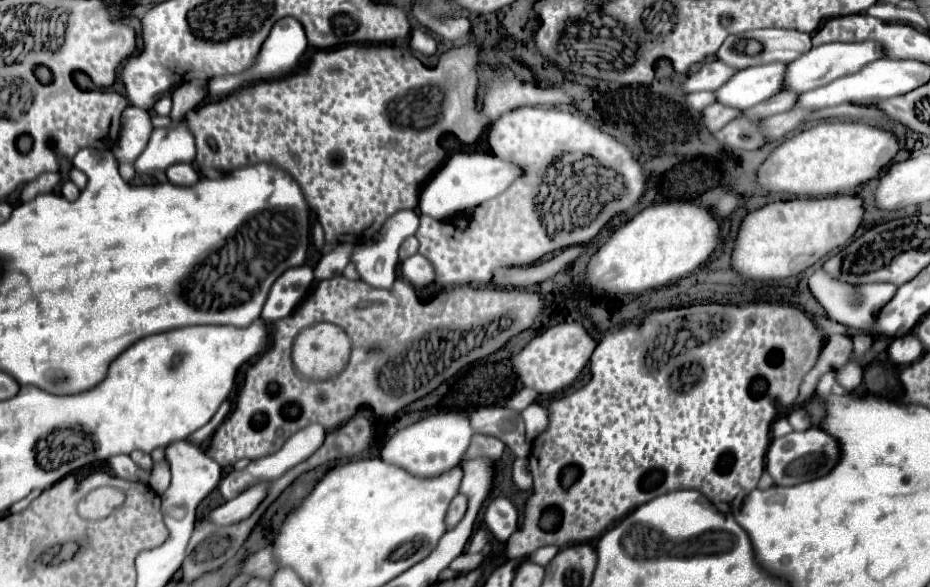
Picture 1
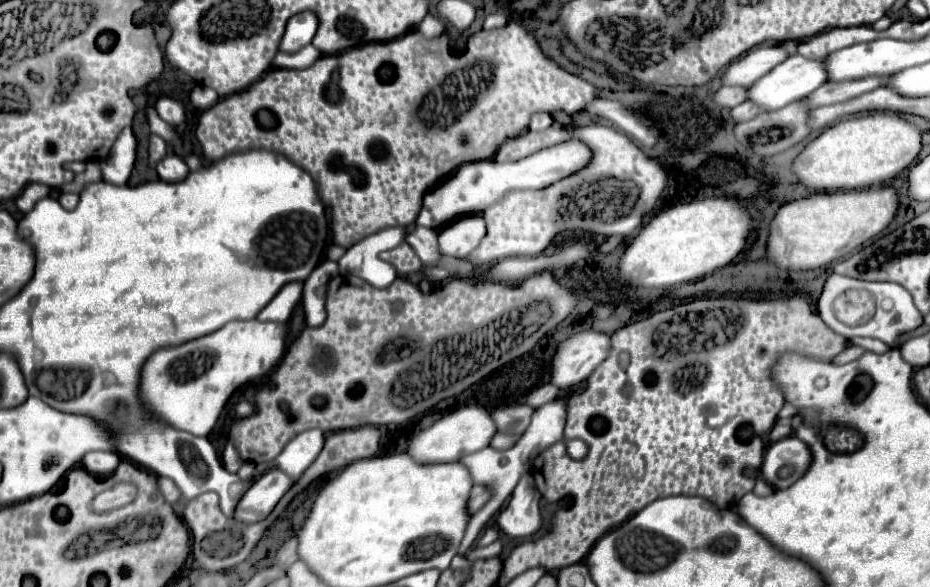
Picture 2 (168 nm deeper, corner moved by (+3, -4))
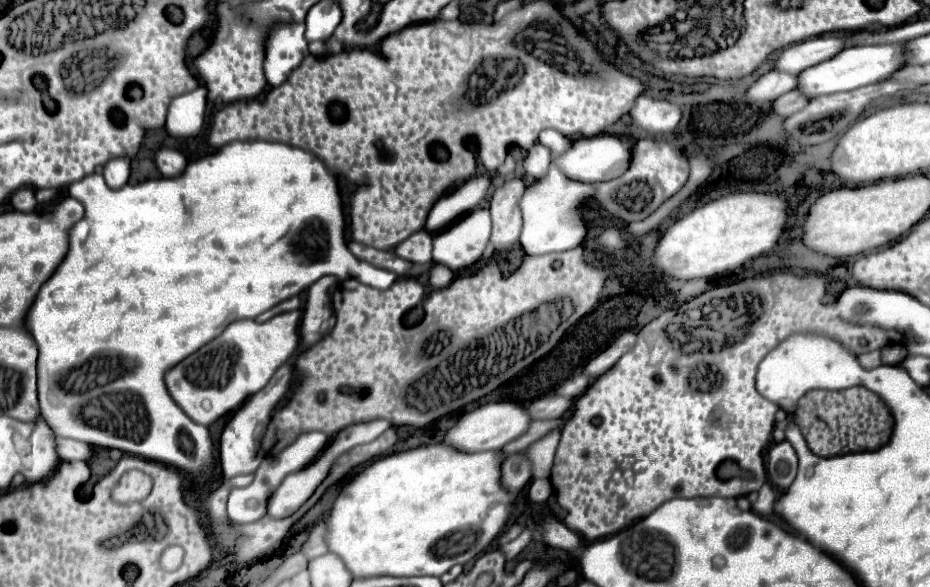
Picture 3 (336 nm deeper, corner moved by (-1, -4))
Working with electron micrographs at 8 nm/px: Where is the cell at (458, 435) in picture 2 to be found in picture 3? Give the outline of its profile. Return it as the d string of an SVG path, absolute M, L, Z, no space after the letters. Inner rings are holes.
M490 402L490 404L482 404L470 412L464 412L456 424L446 432L442 444L458 450L458 452L486 452L486 450L502 450L504 444L508 444L510 440L522 436L526 432L530 424L530 416L524 410L524 406L520 404L512 404L512 402Z

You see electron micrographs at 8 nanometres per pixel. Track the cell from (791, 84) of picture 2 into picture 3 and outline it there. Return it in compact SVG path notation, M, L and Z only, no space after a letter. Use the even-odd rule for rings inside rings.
M902 42L900 44L884 44L884 46L850 46L836 54L830 60L824 60L820 64L814 64L798 74L796 90L806 96L820 96L820 94L832 94L832 92L848 92L856 90L860 86L876 84L886 80L892 72L896 72L902 66Z

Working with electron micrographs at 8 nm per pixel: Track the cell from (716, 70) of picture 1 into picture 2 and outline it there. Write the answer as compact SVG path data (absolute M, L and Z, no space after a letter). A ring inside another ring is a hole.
M758 46L752 48L744 58L738 62L732 62L724 74L722 74L722 84L724 86L750 86L756 82L760 76L768 74L776 64L782 64L790 54L782 46Z

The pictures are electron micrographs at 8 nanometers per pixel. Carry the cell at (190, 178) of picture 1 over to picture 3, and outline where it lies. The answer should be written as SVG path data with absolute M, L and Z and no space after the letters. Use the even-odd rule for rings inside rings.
M162 148L158 154L156 154L156 166L158 170L166 176L166 178L174 178L174 176L180 176L186 168L188 160L182 152L178 150L170 150L170 148Z

